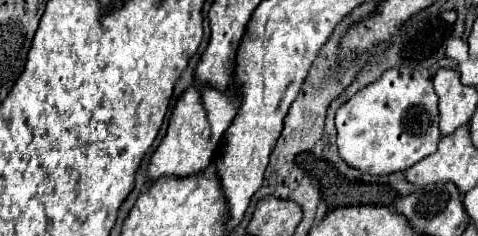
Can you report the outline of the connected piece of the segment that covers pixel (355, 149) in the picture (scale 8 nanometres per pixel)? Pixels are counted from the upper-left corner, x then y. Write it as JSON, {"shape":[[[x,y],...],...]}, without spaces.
{"shape":[[[402,66],[392,68],[384,72],[376,82],[368,84],[360,92],[356,92],[344,106],[336,112],[336,146],[340,158],[354,170],[368,172],[368,174],[392,174],[402,172],[416,162],[420,162],[424,156],[430,156],[436,152],[440,140],[438,130],[438,96],[434,94],[432,82],[422,78],[420,72]]]}

